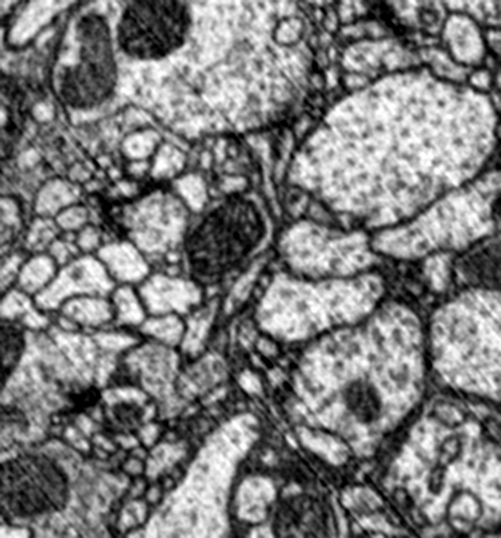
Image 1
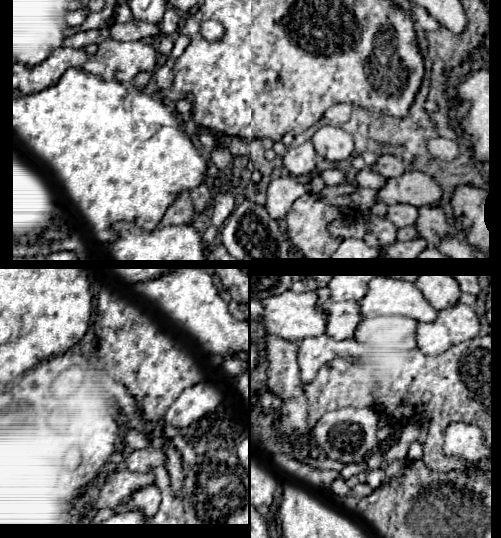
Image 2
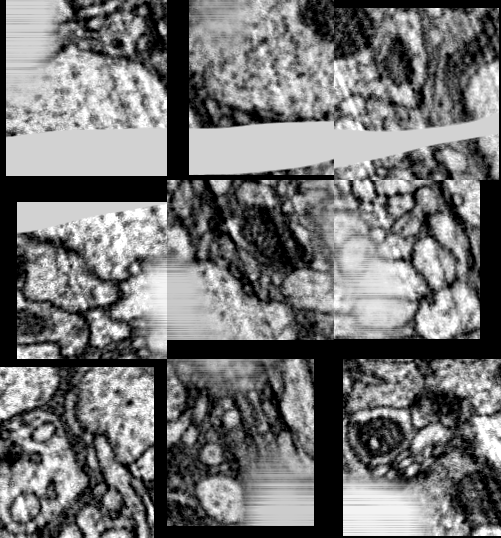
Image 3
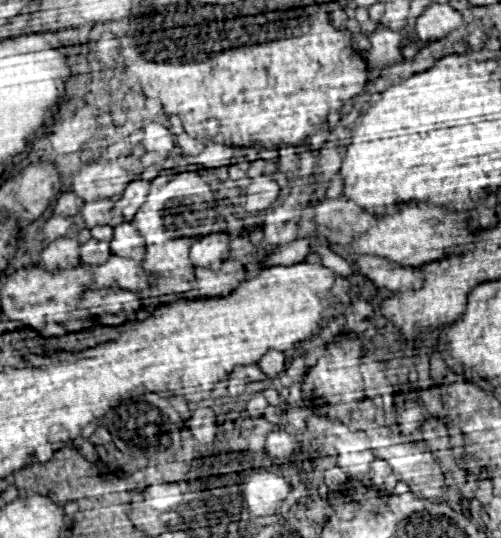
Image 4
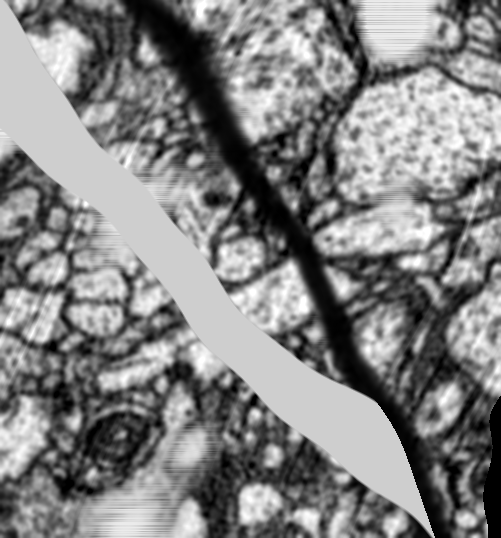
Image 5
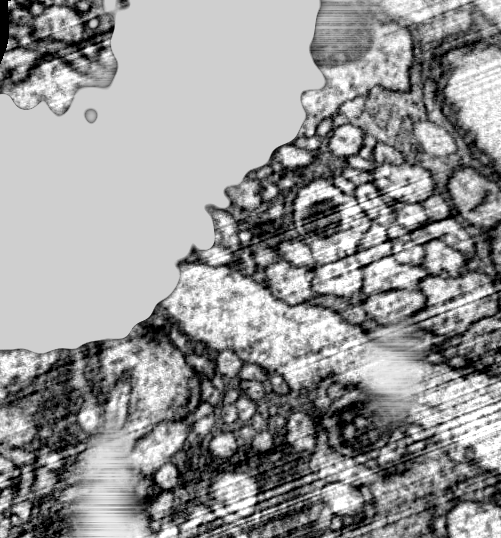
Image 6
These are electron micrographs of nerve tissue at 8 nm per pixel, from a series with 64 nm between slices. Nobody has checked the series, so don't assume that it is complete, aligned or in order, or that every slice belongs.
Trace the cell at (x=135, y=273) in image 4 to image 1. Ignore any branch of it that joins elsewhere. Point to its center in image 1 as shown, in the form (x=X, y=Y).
(x=83, y=276)

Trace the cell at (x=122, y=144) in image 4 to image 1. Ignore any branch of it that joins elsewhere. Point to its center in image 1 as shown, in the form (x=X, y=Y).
(x=80, y=172)

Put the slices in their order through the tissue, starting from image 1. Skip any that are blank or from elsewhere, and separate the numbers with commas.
1, 2, 3, 5, 6, 4

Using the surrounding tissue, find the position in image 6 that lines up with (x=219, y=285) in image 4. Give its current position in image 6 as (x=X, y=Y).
(x=281, y=285)

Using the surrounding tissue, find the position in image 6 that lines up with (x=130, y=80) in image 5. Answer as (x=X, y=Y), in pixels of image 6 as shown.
(x=419, y=113)

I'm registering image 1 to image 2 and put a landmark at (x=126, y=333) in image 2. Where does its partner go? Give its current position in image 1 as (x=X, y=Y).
(x=394, y=372)

